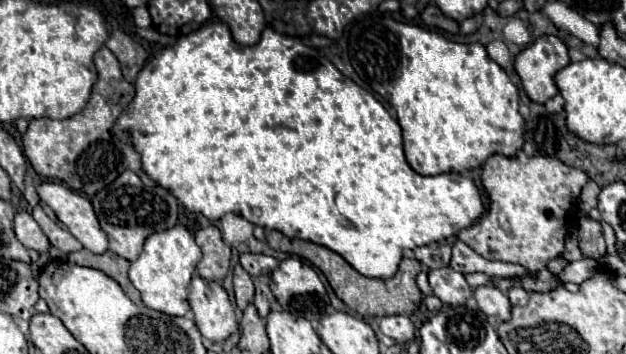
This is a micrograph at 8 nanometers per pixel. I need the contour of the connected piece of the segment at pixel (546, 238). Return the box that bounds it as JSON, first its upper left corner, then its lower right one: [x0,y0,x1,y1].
[458,155,588,271]

